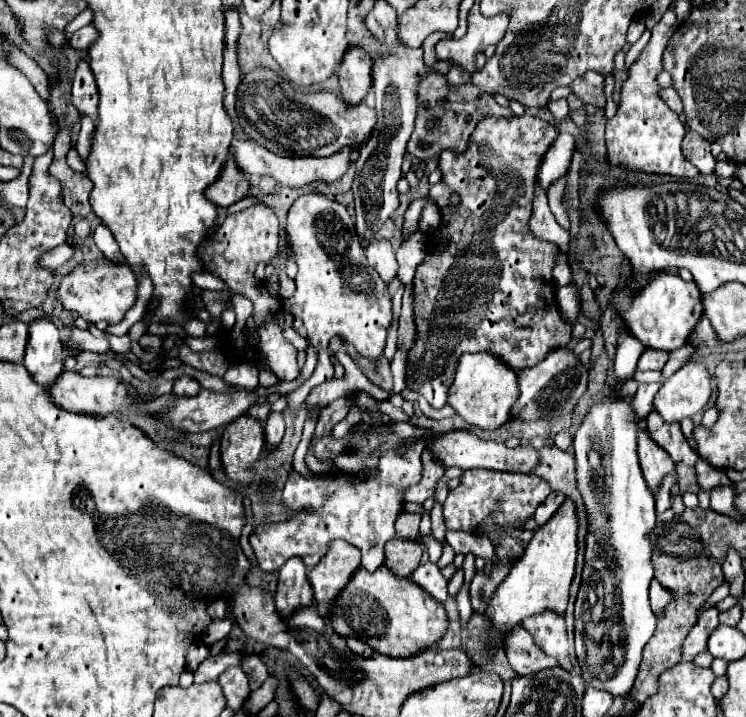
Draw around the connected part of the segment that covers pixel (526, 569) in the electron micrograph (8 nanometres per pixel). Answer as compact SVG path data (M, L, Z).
M565 499L565 503L555 511L555 515L535 531L531 543L525 549L525 555L507 575L505 583L497 587L497 595L493 595L493 603L489 605L487 619L491 619L499 635L509 627L519 625L521 619L529 615L537 615L545 609L553 609L561 613L565 611L569 601L569 587L575 575L577 529L579 523L577 523L575 503L571 499Z

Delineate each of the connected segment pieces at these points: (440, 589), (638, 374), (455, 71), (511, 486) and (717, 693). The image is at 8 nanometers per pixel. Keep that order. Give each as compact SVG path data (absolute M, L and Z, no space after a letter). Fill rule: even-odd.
M425 563L419 565L413 573L411 579L421 585L429 595L433 595L437 601L447 599L447 579L441 575L441 569L435 563Z
M636 371L633 378L639 383L661 383L662 373L661 371Z
M453 66L447 73L448 86L457 86L459 84L466 83L470 80L471 76L465 73L461 67Z
M491 469L465 471L459 487L449 491L449 497L443 505L447 529L463 529L463 531L475 533L479 523L485 521L491 511L495 511L493 513L495 525L515 523L517 519L533 517L533 511L543 503L543 499L547 499L549 491L551 487L543 479L531 473L503 473L503 471L491 471Z
M726 676L718 677L711 686L711 692L716 700L720 700L728 691L728 680Z

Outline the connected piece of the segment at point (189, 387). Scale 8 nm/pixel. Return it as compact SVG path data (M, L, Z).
M181 377L177 379L177 385L175 385L175 395L181 395L181 393L187 393L187 397L191 397L193 393L199 393L201 385L193 379L193 377Z

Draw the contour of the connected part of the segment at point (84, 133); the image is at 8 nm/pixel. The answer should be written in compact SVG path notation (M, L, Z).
M87 115L81 117L81 125L83 127L81 127L81 133L79 133L75 149L86 163L91 149L91 133L95 131L95 125L93 125L93 119L87 117Z

